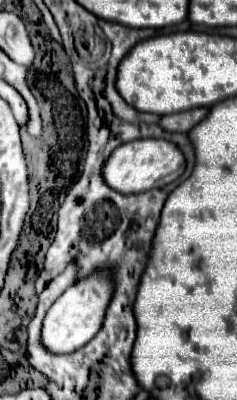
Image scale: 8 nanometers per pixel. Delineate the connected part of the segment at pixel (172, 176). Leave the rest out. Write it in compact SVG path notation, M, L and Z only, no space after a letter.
M133 140L129 144L121 144L113 150L113 156L105 162L105 168L101 168L101 176L109 188L121 192L121 194L139 194L153 188L163 188L169 182L175 182L185 170L185 160L179 148L167 140Z

